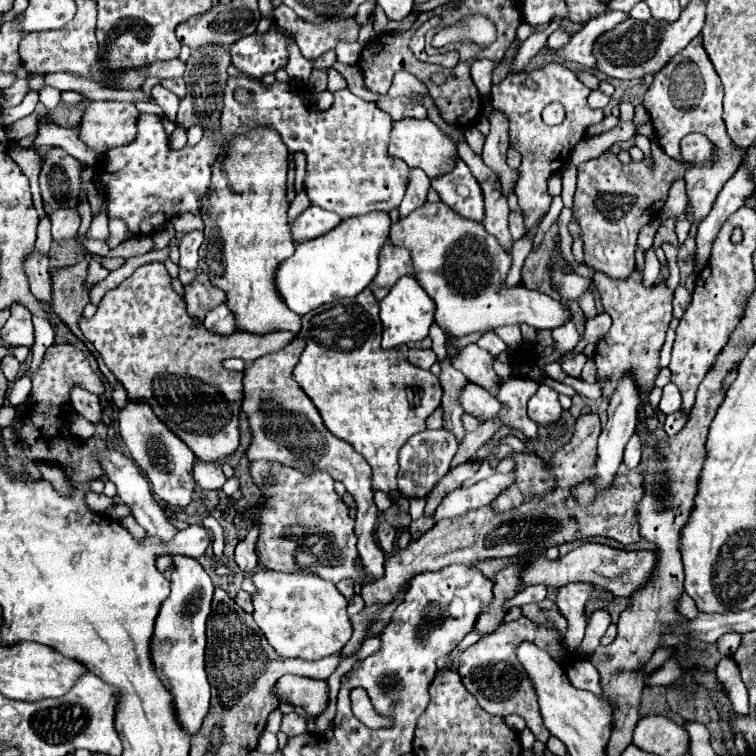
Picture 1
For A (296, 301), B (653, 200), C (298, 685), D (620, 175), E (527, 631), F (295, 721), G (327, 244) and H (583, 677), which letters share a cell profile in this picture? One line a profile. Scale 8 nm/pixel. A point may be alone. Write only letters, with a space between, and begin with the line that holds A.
A G
B D
C
E
F
H

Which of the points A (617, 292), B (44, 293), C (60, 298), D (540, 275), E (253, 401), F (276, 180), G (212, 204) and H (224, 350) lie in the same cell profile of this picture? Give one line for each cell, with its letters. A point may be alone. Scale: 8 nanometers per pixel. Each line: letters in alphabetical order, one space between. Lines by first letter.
A
B
C
D
E
F G
H

